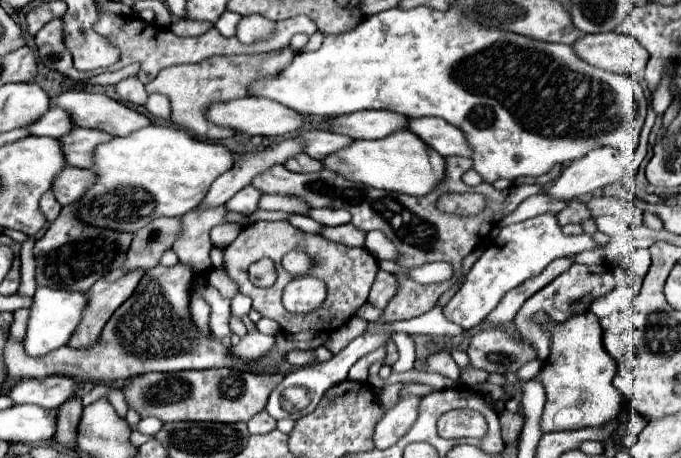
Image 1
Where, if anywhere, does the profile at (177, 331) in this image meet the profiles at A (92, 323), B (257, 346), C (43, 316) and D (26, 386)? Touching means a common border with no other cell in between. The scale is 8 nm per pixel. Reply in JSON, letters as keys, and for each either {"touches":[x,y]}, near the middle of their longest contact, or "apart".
{"A":{"touches":[109,318]},"B":{"touches":[251,360]},"C":{"touches":[40,355]},"D":{"touches":[44,377]}}

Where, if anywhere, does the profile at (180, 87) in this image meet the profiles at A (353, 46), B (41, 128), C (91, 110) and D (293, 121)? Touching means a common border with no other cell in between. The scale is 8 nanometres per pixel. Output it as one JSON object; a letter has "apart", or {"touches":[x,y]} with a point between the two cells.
{"A":{"touches":[273,76]},"B":"apart","C":"apart","D":{"touches":[223,102]}}

